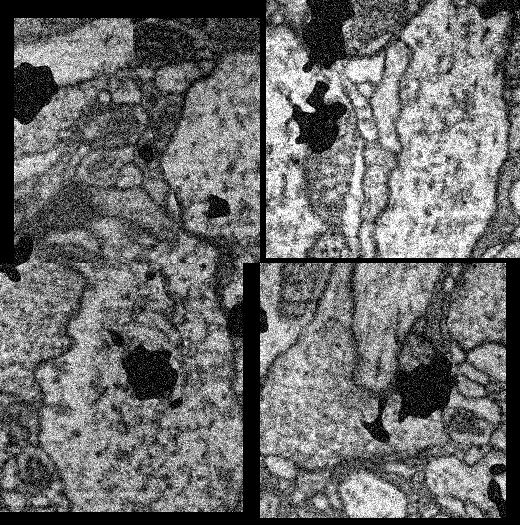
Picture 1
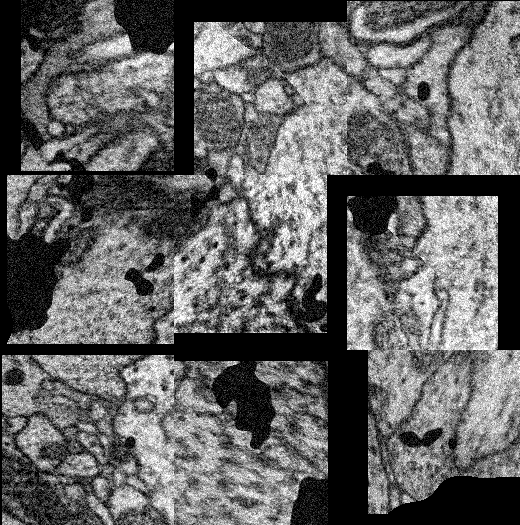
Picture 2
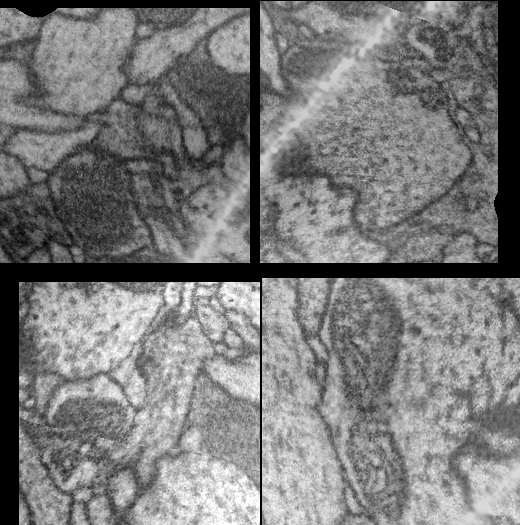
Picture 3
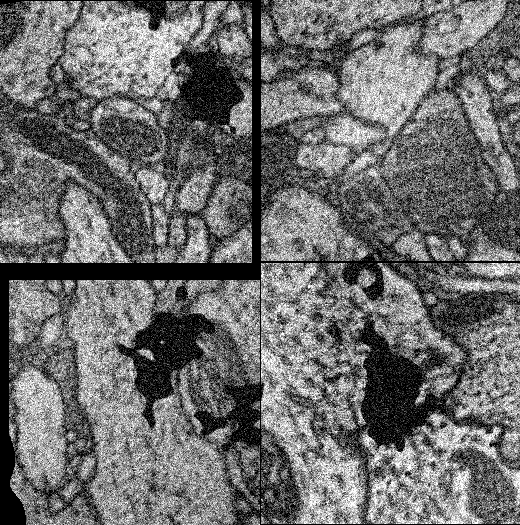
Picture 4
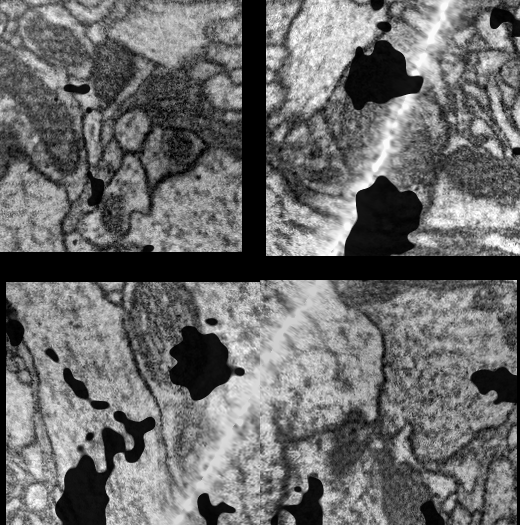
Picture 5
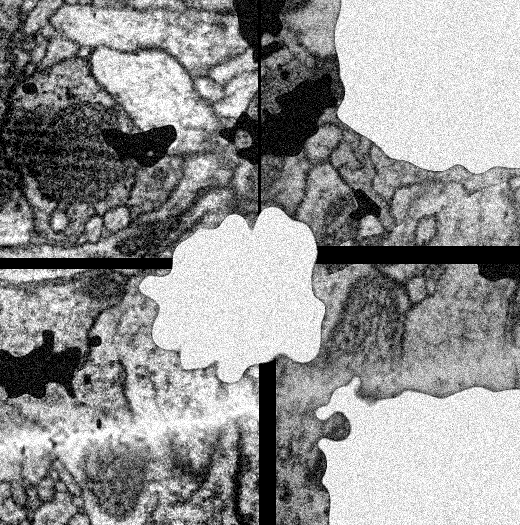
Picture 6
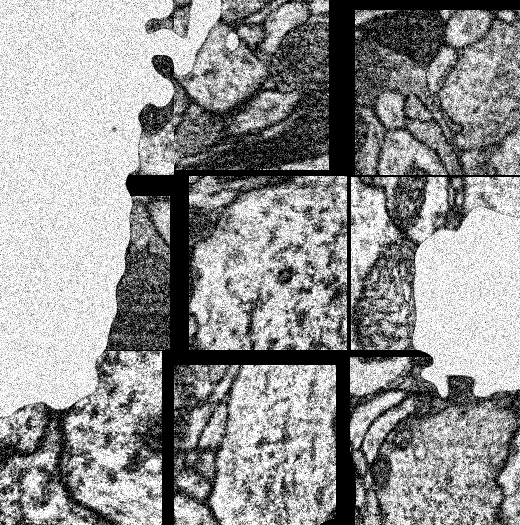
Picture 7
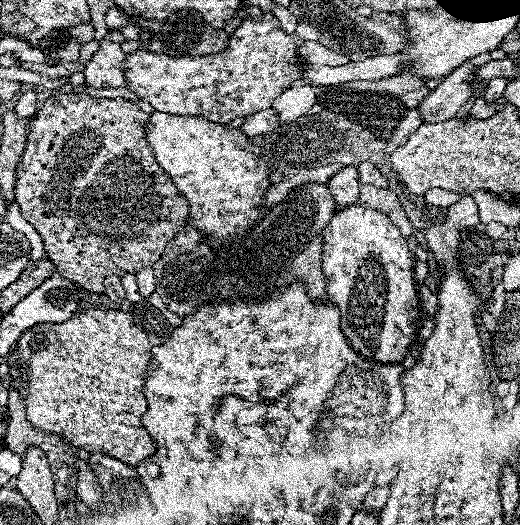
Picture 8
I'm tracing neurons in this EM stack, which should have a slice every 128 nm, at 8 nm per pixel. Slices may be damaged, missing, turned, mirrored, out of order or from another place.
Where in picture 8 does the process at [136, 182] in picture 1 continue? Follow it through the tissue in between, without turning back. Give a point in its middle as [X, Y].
[130, 286]

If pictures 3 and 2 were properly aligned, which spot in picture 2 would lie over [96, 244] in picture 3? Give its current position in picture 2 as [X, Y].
[221, 153]

